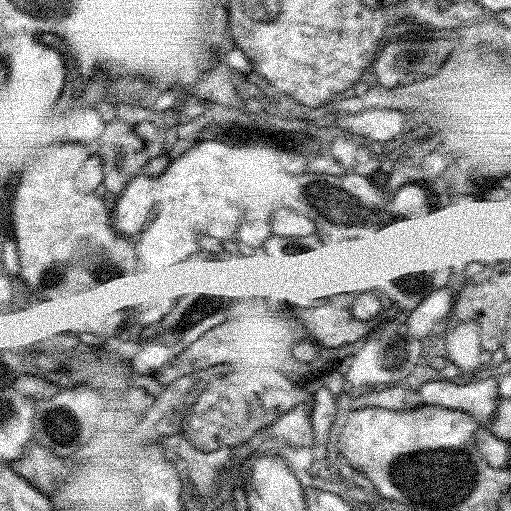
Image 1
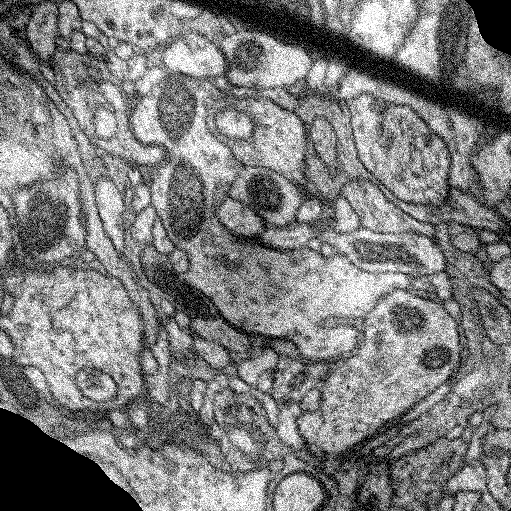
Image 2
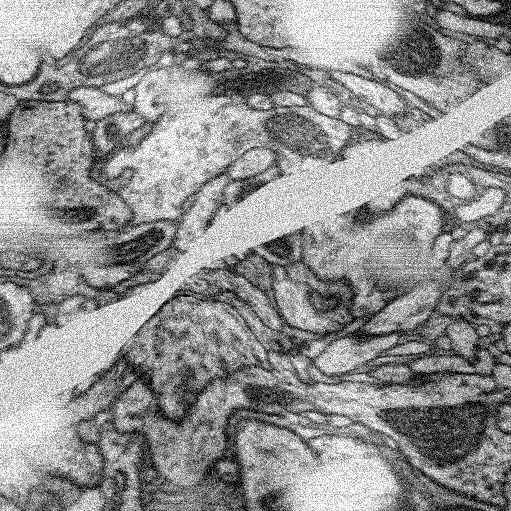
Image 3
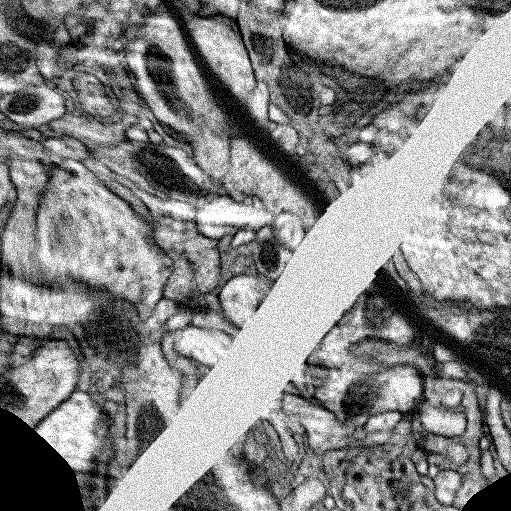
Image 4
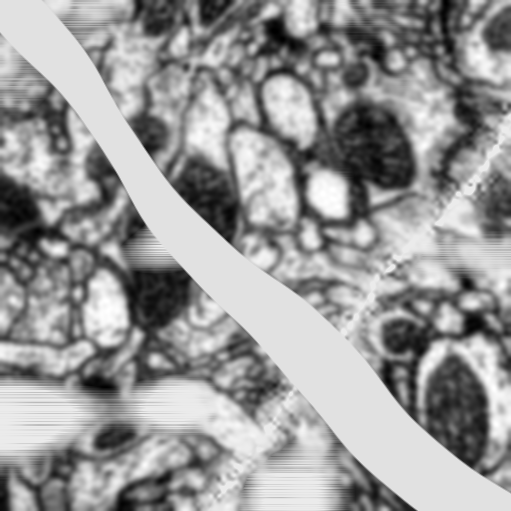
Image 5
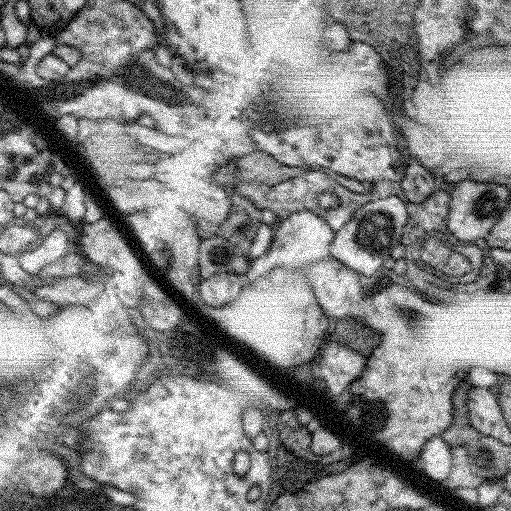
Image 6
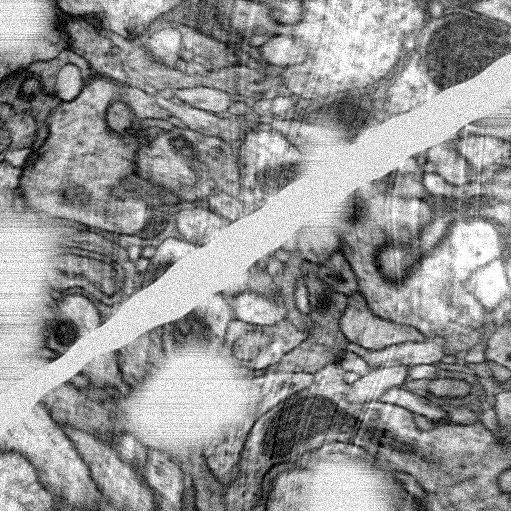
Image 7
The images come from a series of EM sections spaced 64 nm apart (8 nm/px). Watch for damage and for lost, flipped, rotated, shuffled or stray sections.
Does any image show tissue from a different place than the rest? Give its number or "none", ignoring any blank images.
5

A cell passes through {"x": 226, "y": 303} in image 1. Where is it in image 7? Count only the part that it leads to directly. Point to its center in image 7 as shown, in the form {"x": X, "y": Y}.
{"x": 199, "y": 325}

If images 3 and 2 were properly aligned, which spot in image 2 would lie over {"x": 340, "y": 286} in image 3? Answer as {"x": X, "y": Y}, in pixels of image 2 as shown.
{"x": 216, "y": 125}

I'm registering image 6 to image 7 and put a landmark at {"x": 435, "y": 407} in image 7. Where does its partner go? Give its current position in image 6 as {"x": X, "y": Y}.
{"x": 133, "y": 133}

